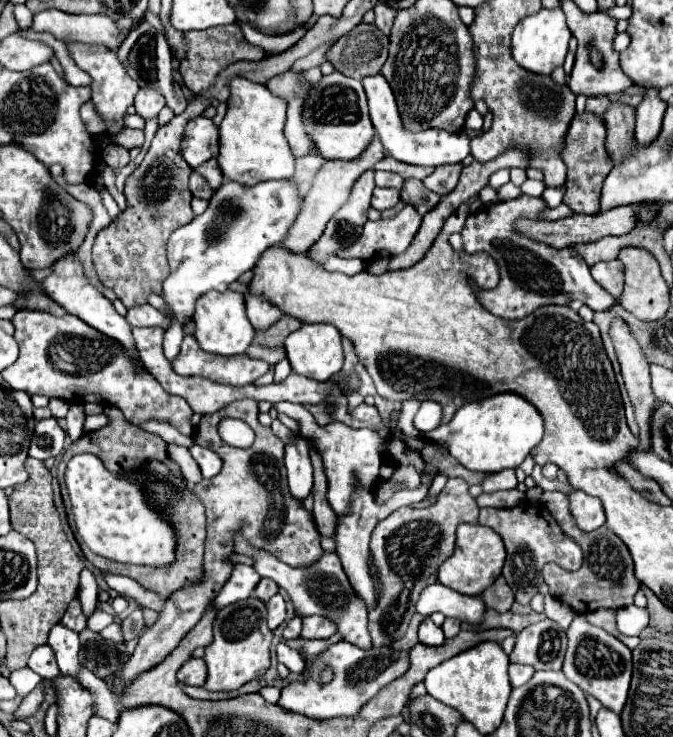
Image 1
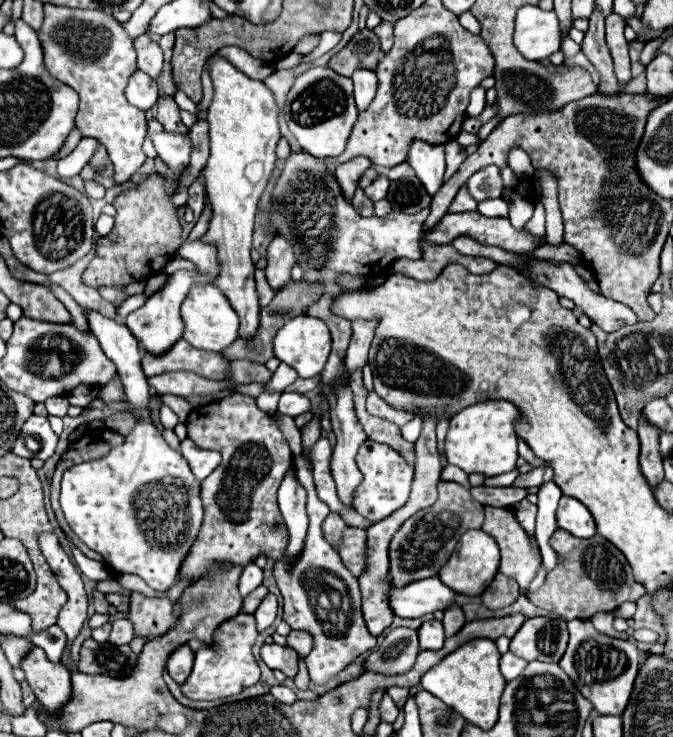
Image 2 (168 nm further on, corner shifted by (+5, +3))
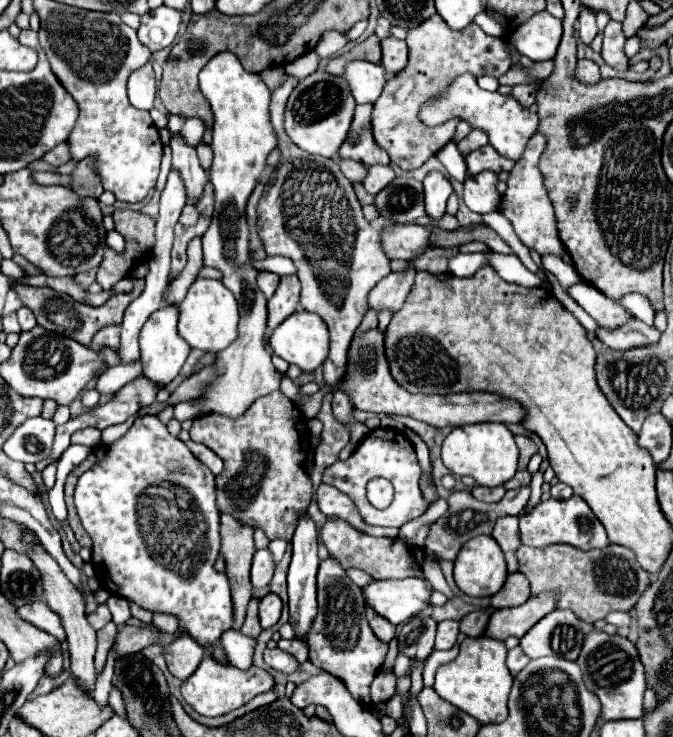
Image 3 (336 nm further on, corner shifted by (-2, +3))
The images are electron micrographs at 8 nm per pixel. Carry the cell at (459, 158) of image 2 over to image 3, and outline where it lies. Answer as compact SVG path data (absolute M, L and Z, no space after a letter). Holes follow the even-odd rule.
M485 144L485 146L469 152L465 156L465 164L467 164L469 174L479 174L483 170L493 170L493 172L511 170L515 162L507 160L505 156L499 156L499 152L495 152L495 148L491 144Z

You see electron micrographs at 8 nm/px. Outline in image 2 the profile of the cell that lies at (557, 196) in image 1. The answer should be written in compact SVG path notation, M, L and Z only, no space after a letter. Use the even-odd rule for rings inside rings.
M540 202L536 204L536 208L534 208L534 216L528 220L528 224L526 224L524 228L534 236L536 242L542 240L542 236L544 236L544 206L542 206Z

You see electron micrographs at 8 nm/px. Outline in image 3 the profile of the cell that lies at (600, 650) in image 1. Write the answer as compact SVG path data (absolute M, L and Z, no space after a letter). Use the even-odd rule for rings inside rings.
M593 630L585 636L577 666L583 672L583 682L589 692L593 692L603 706L605 720L621 718L641 718L643 716L643 692L645 692L645 670L639 660L637 646L619 634L605 634L603 630Z

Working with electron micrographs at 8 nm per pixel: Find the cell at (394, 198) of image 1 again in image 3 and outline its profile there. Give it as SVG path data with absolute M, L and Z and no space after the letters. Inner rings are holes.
M371 166L367 168L367 180L363 180L363 186L371 196L377 196L393 178L395 172L389 166Z

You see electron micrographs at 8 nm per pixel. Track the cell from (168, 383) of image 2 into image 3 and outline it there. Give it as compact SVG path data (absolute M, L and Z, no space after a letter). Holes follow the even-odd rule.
M141 376L139 380L133 380L131 384L123 386L119 392L115 392L115 396L113 396L107 404L103 404L103 406L95 406L95 408L91 408L89 412L85 412L85 414L81 414L81 416L77 416L77 418L71 418L67 424L63 424L63 426L57 428L57 436L55 436L55 444L53 444L53 452L51 452L51 456L49 456L47 460L43 460L43 464L37 464L37 470L41 472L49 462L57 460L57 458L65 452L65 448L69 446L69 438L71 438L73 432L77 432L77 430L81 430L81 428L87 428L87 426L93 426L93 428L97 428L97 430L103 430L103 428L107 428L107 426L111 426L111 424L121 424L121 422L125 422L127 418L135 416L137 410L139 410L139 406L149 406L149 404L153 404L153 398L157 396L159 390L161 390L159 384L153 384L149 378Z

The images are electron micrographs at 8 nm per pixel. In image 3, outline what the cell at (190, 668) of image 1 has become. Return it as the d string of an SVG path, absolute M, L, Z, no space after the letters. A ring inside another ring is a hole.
M179 636L163 648L163 656L169 672L179 680L187 680L197 670L201 658L205 656L205 650L199 648L191 636Z

